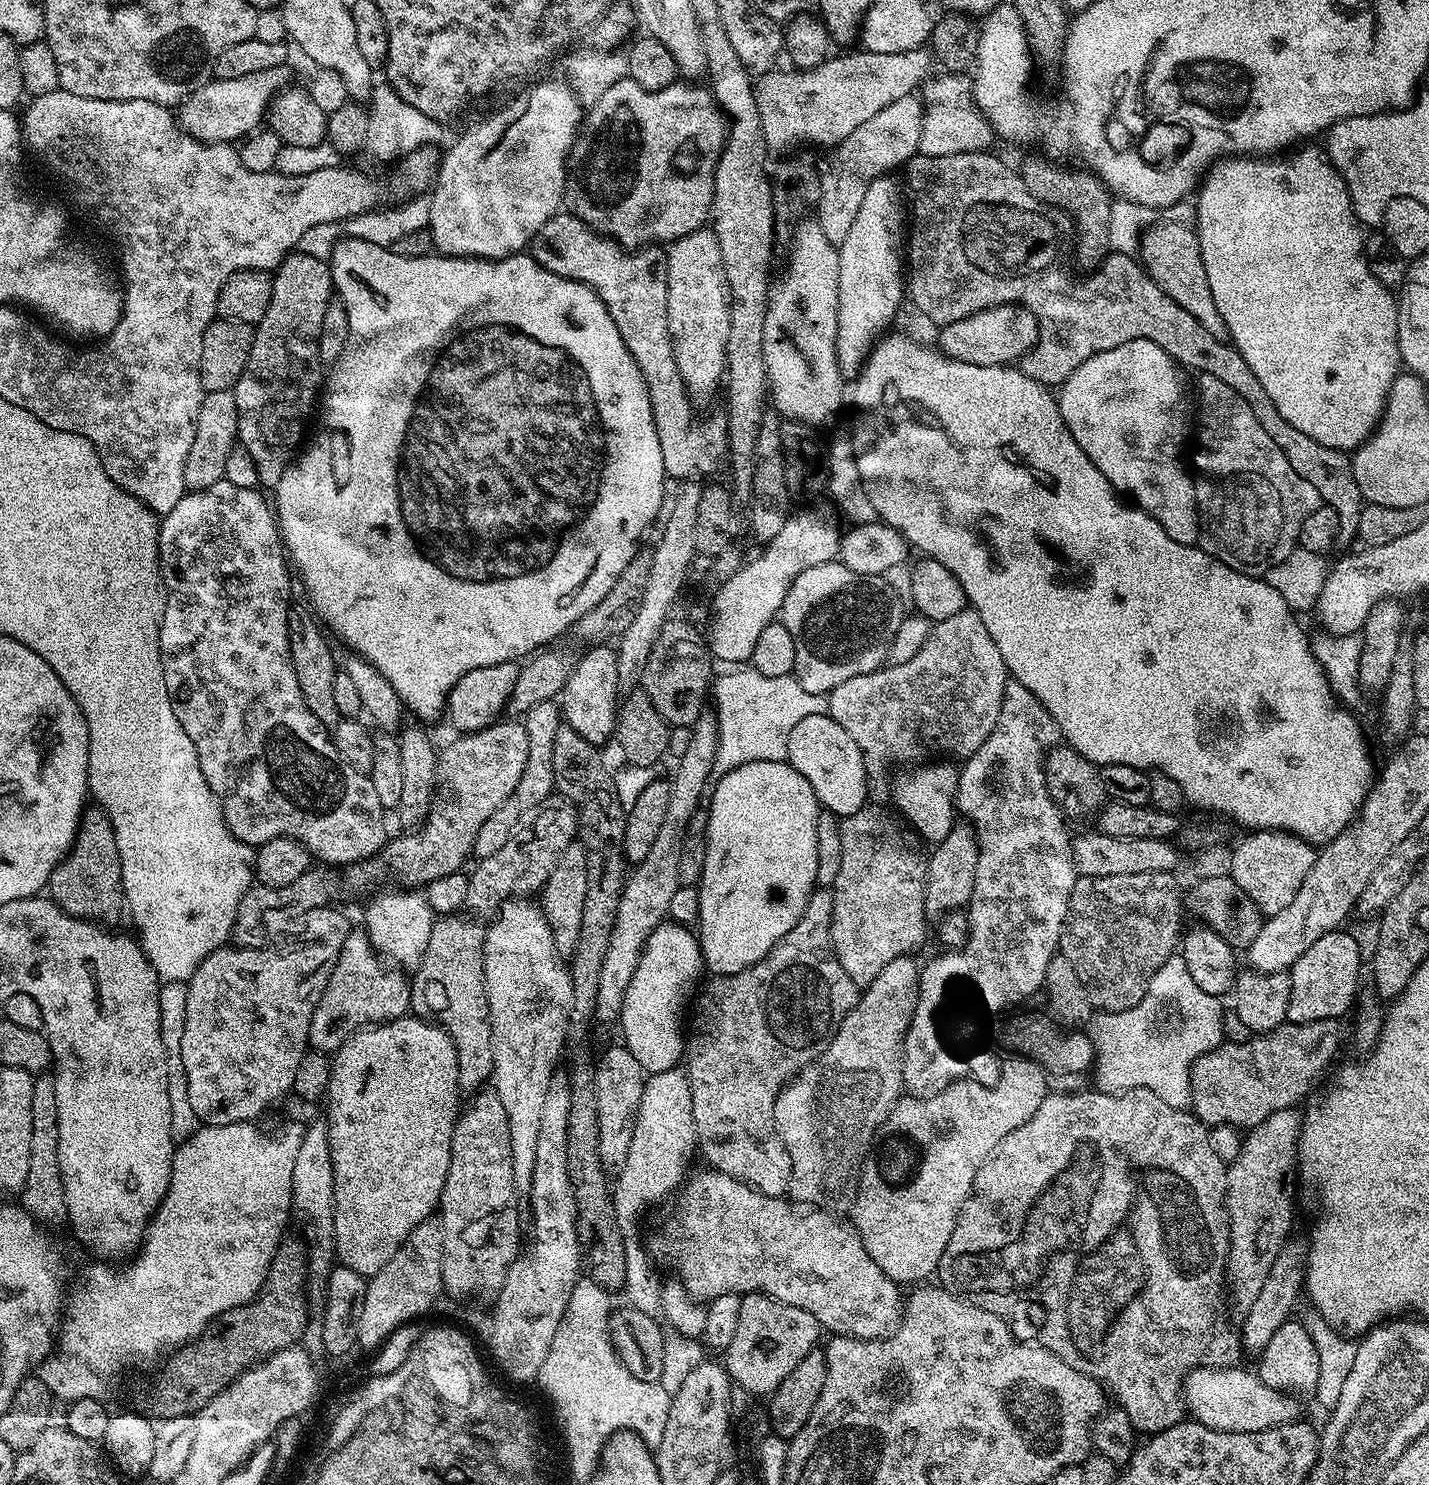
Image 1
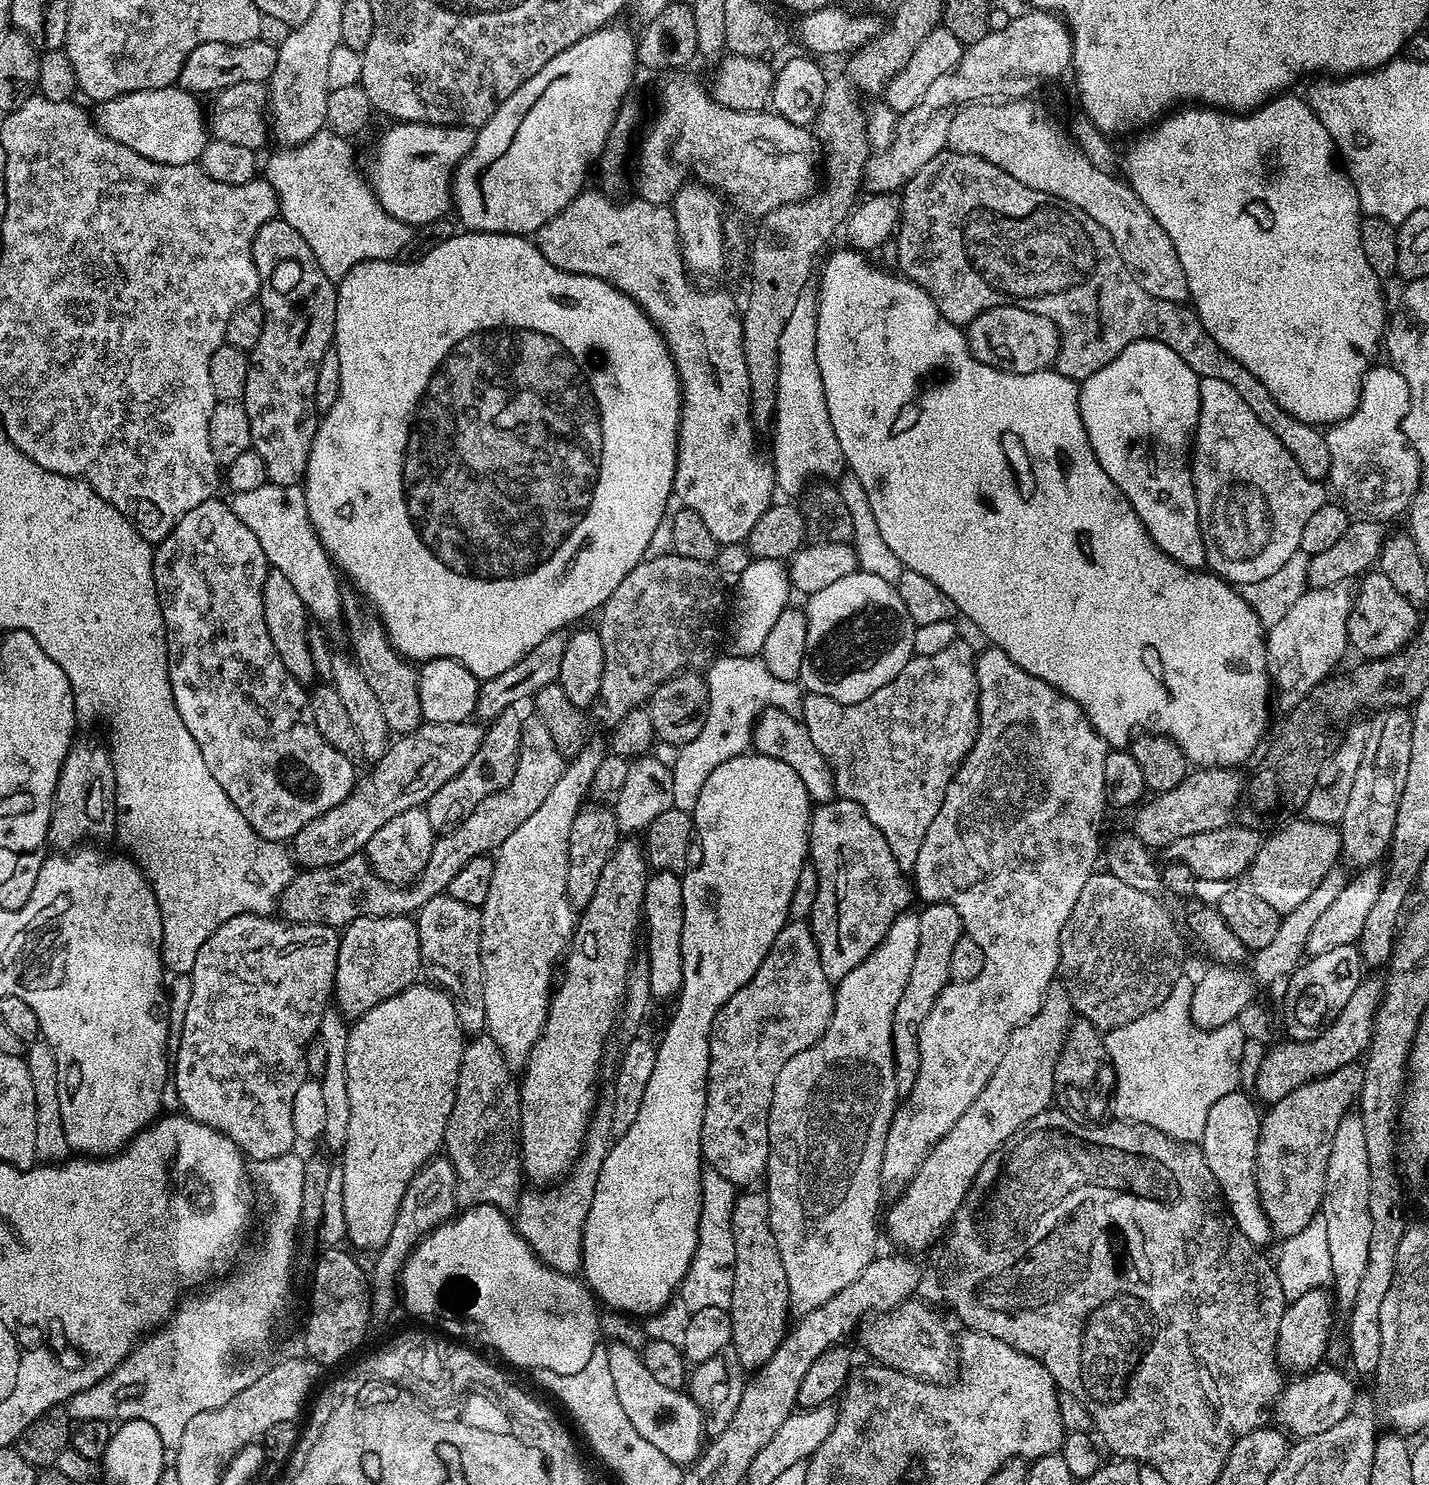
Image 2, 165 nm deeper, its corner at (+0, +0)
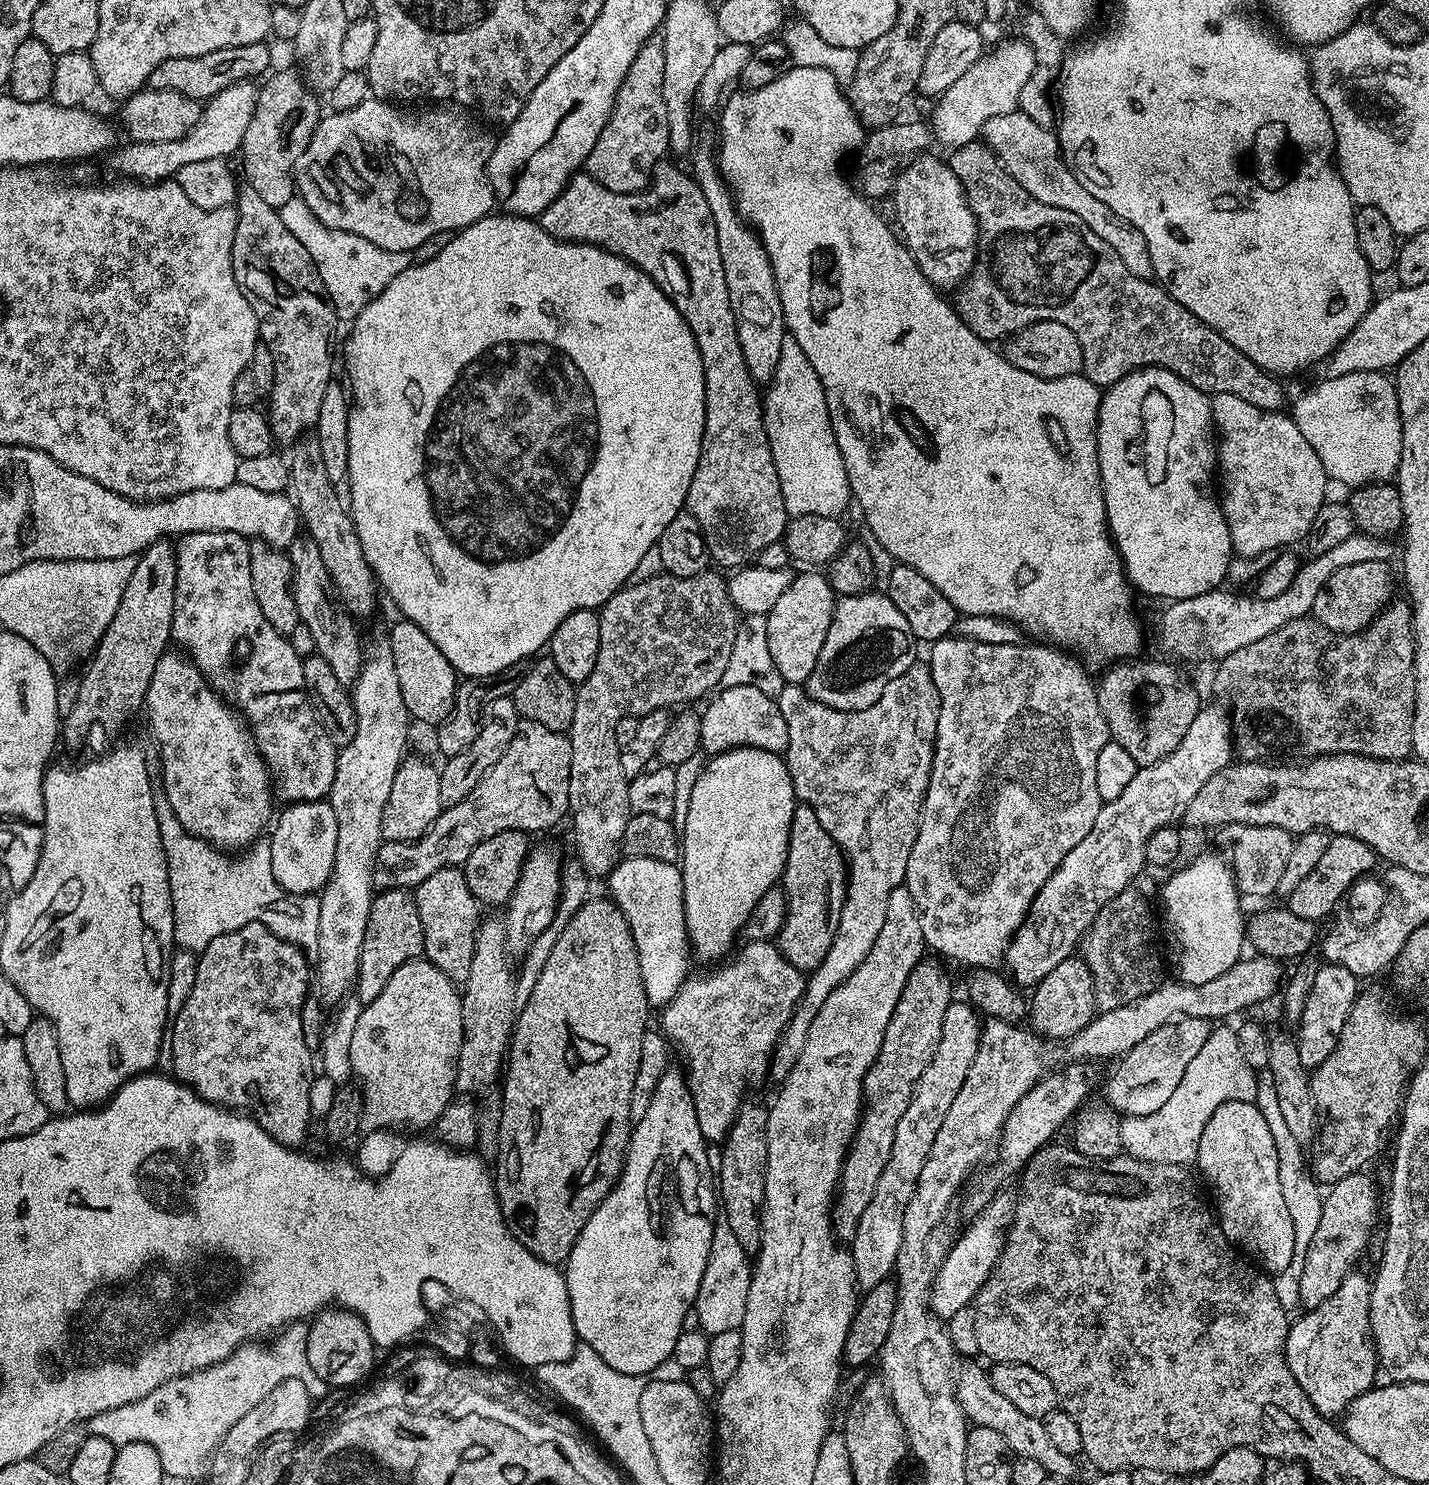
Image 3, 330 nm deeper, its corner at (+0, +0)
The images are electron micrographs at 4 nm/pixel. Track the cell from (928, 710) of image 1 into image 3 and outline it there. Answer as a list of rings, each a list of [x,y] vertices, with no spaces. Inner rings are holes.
[[[917,662],[910,666],[910,670],[906,670],[906,674],[898,674],[898,678],[894,678],[894,682],[882,690],[882,698],[878,698],[878,702],[866,710],[843,712],[831,708],[813,700],[799,684],[785,684],[778,703],[789,730],[788,749],[783,753],[783,758],[796,791],[796,799],[801,804],[810,805],[814,814],[818,814],[822,830],[834,838],[844,853],[848,870],[848,889],[834,942],[826,958],[822,958],[820,965],[807,977],[800,1004],[776,1043],[776,1051],[772,1053],[771,1079],[782,1082],[802,1052],[814,1018],[818,1010],[822,1010],[822,1002],[826,1002],[833,990],[846,982],[850,974],[854,974],[862,958],[870,954],[870,946],[874,946],[882,930],[882,922],[886,922],[890,894],[894,894],[894,890],[904,883],[906,862],[910,862],[910,850],[914,846],[914,838],[918,838],[920,815],[924,809],[932,759],[936,753],[940,691],[932,681],[931,667],[927,663]]]

